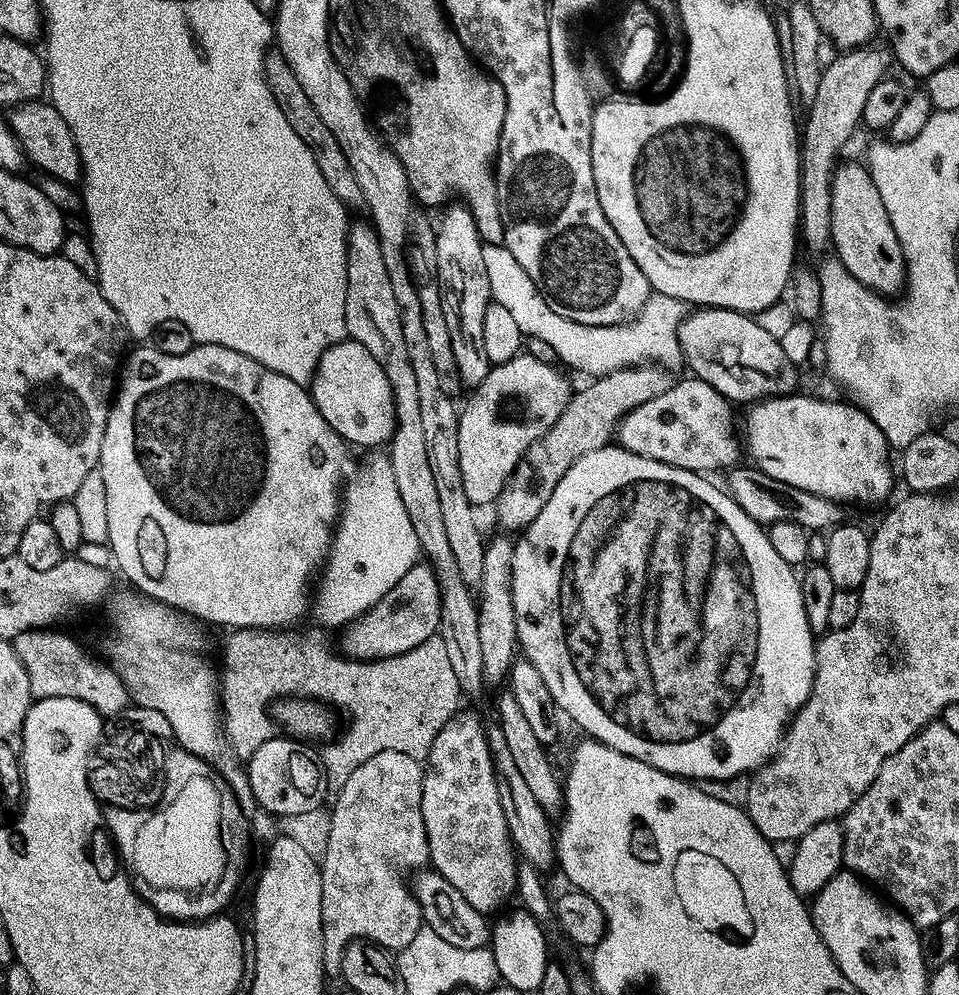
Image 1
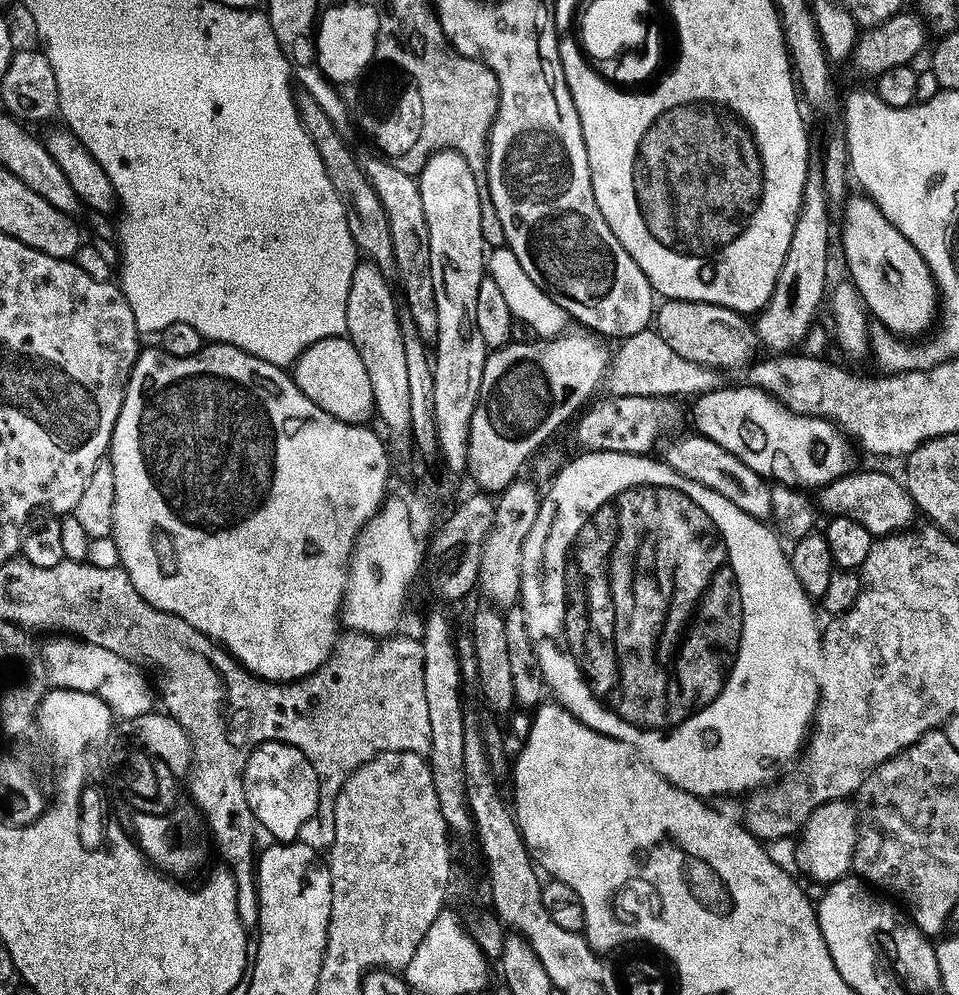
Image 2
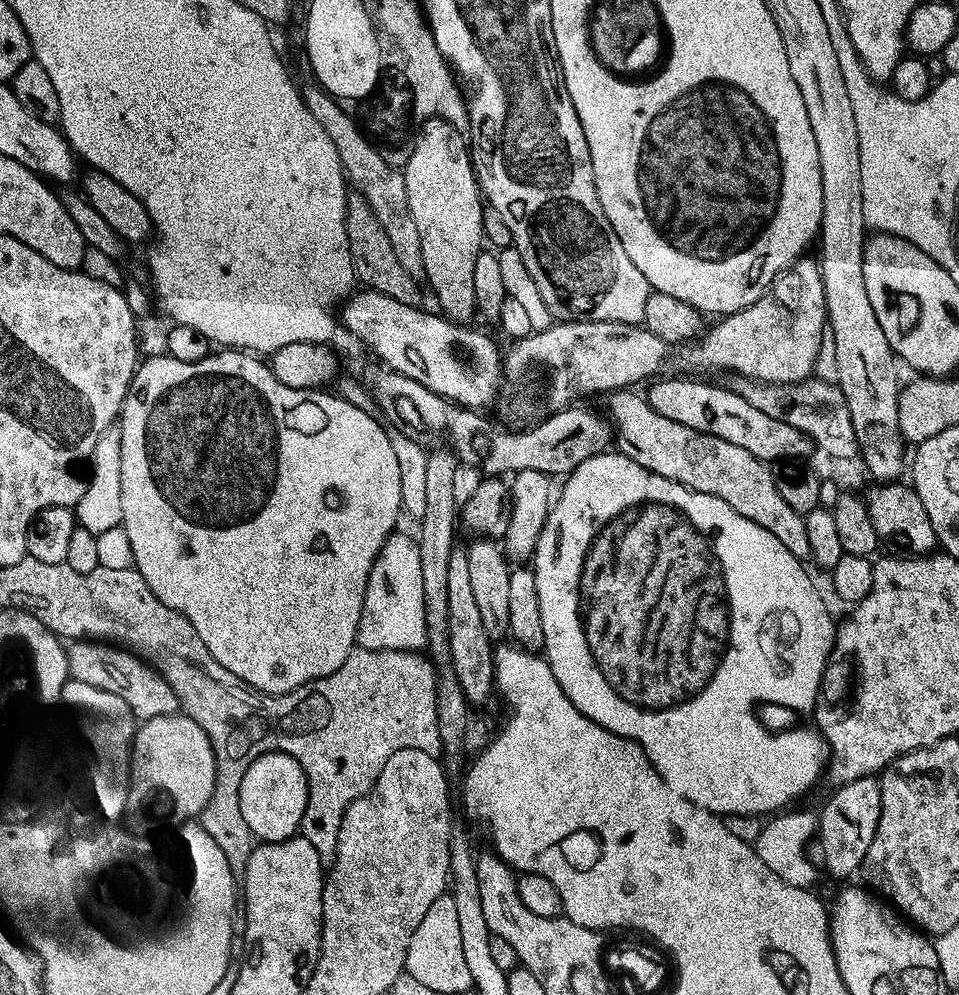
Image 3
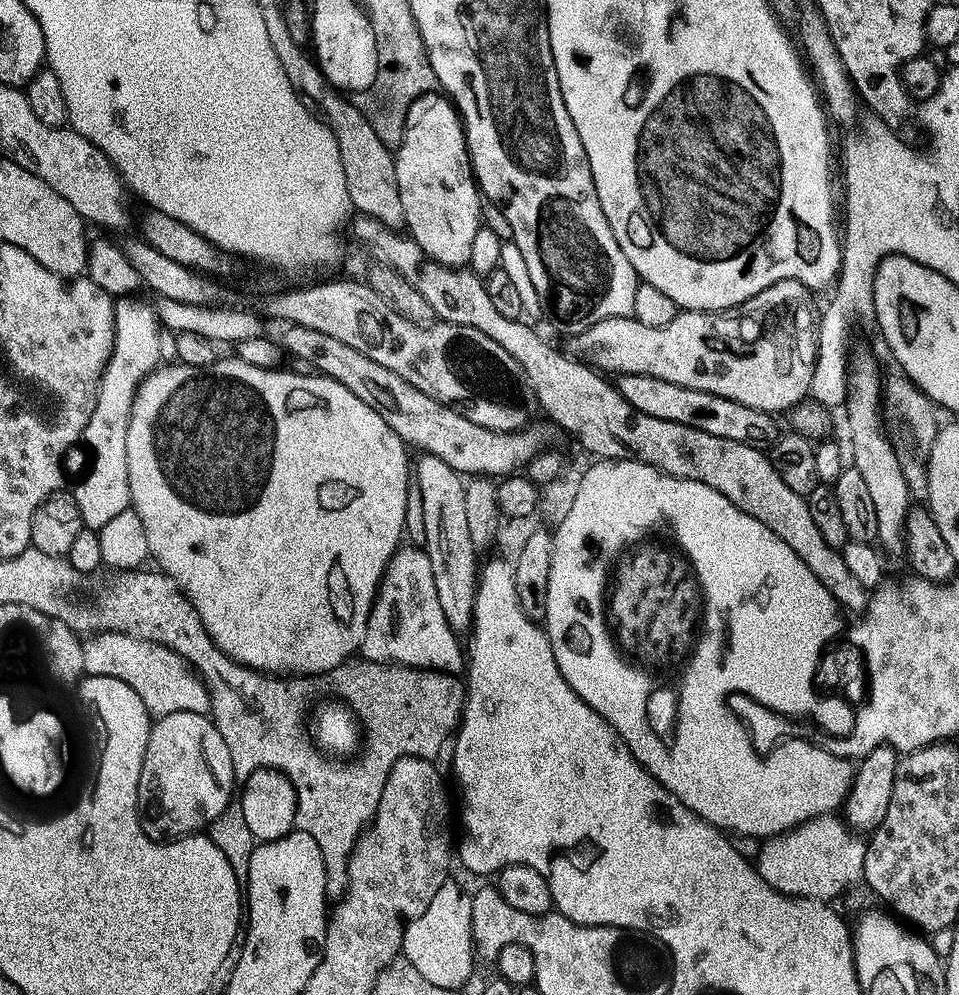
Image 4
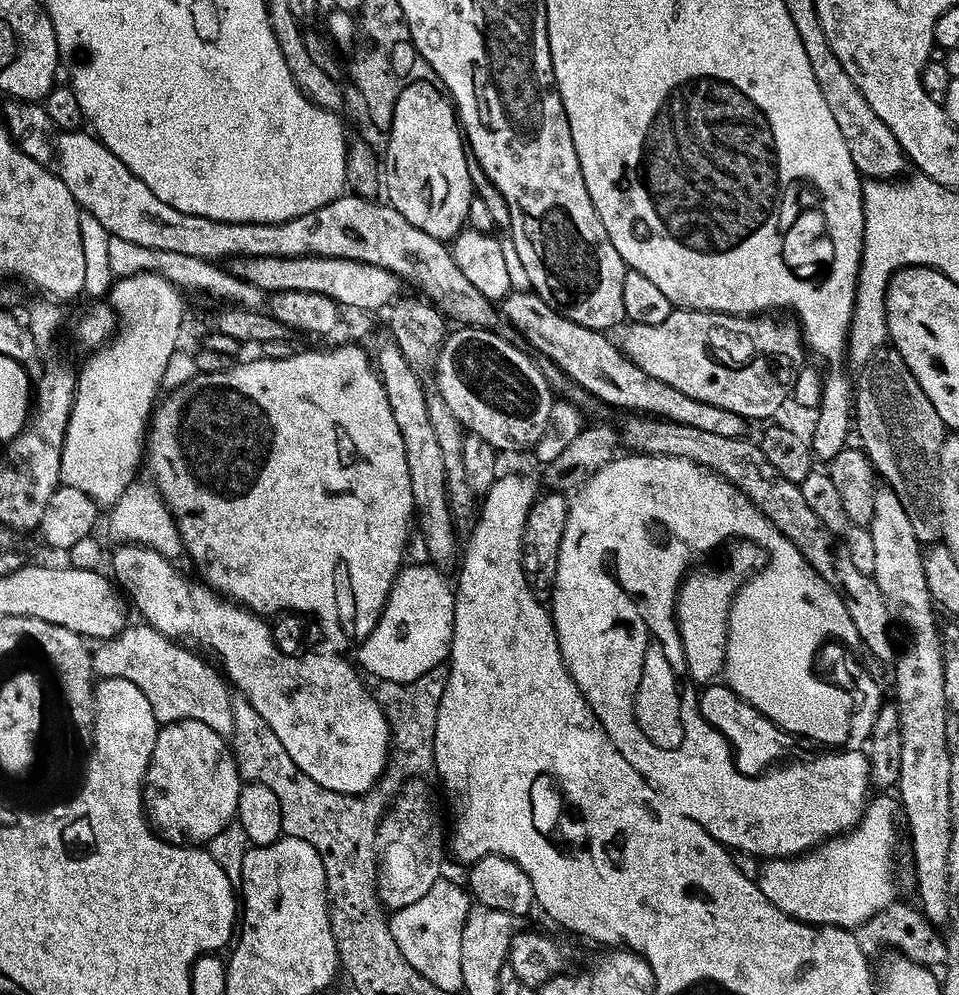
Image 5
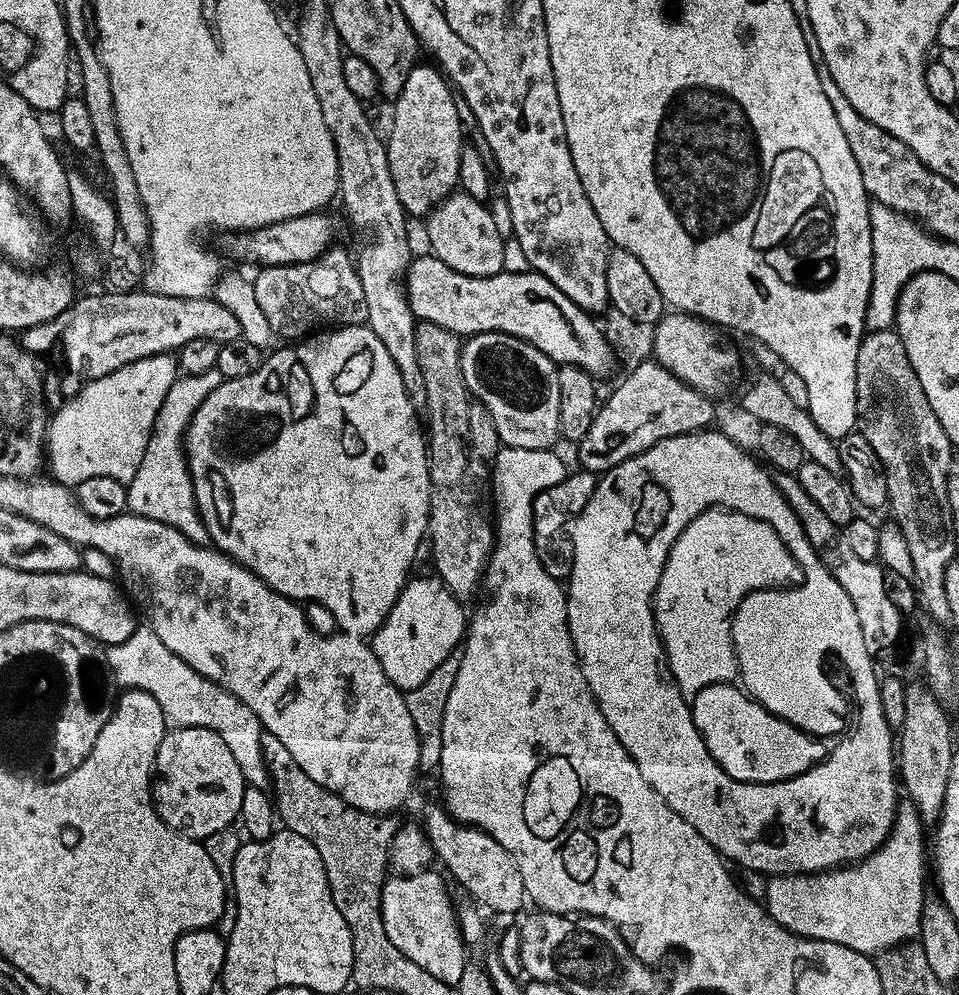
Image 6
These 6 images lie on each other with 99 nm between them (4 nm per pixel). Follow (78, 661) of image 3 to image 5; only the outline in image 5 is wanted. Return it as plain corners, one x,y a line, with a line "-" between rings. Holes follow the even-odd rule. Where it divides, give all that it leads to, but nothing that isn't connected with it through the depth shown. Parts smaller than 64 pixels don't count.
147,622
125,627
123,632
108,640
101,640
92,652
95,675
100,678
126,678
150,698
157,721
161,725
175,720
200,720
206,726
219,729
220,712
232,708
232,696
215,670
200,656
187,652
183,643
164,636

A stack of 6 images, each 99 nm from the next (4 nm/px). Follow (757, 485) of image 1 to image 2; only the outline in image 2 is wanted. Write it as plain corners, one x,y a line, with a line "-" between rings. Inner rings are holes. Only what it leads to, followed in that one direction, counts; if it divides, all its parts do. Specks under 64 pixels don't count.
853,470
847,476
838,476
828,484
819,485
820,502
818,508
829,517
849,516
854,518
873,538
890,536
894,532
905,531
913,523
912,515
918,509
912,503
912,495
899,479
887,476
884,472
859,472

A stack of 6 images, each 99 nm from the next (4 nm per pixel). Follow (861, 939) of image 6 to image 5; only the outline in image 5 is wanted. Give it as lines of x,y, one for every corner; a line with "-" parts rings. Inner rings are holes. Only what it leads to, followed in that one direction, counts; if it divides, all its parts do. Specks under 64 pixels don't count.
873,799
871,803
867,805
866,815
862,823
855,830
845,835
827,840
821,844
820,847
813,848
811,852
805,852
799,856
769,859
767,863
765,863
768,865
761,870
760,876
758,875
758,883
762,890
762,894
766,894
766,898
770,898
770,902
774,902
774,906
778,906
778,910
782,910
790,918
794,918
803,924
815,924
826,928
846,928
849,930
856,930
859,929
859,924
867,925
871,922
878,912
882,911
883,908
885,908
888,903
892,902
897,895
895,894
896,884
892,881
892,855
896,852
896,812
898,816
898,808
895,803
892,805
888,800
875,800
876,799

